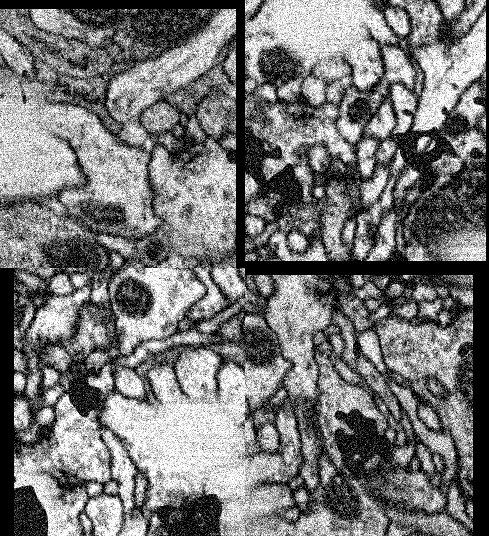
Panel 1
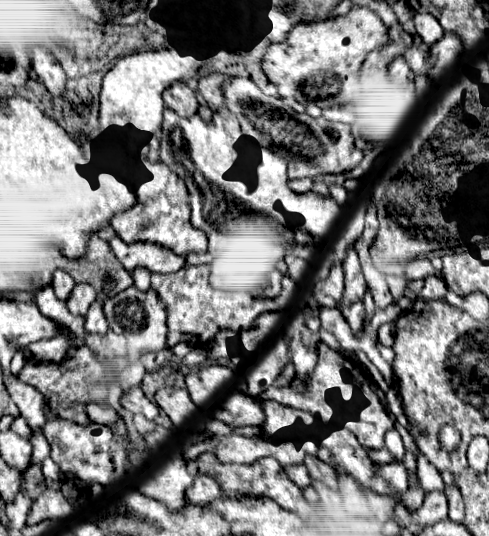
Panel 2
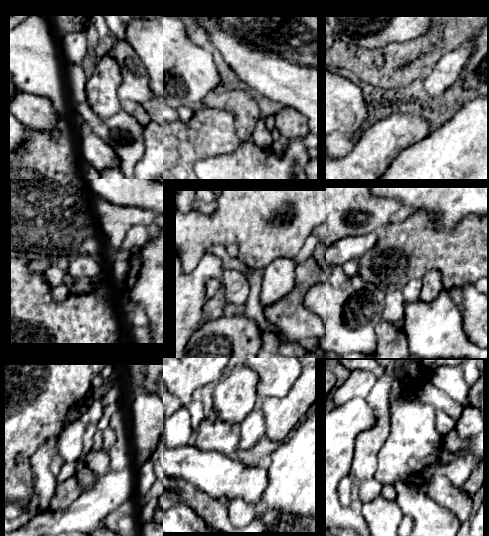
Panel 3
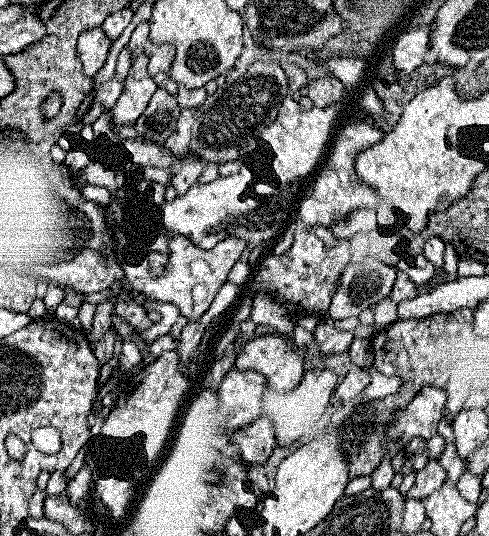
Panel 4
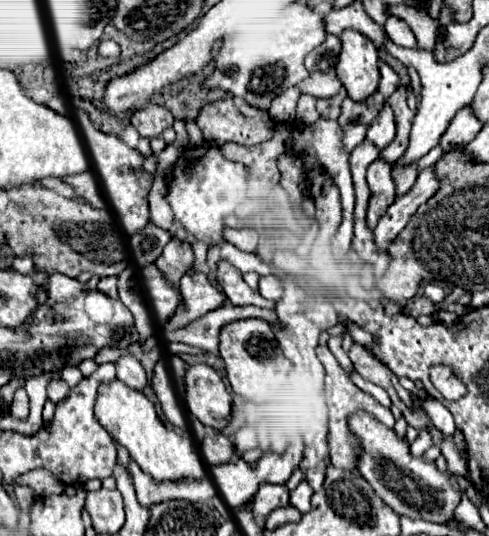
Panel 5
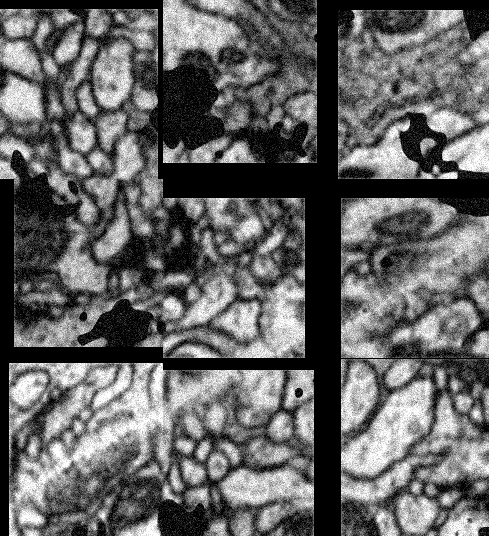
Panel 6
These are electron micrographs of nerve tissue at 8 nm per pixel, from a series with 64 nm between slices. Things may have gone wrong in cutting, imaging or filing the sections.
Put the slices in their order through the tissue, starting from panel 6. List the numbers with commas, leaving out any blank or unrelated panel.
6, 5, 1, 3, 2, 4

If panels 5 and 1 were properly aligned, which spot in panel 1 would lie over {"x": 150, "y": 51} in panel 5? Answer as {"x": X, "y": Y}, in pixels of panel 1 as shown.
{"x": 156, "y": 53}

